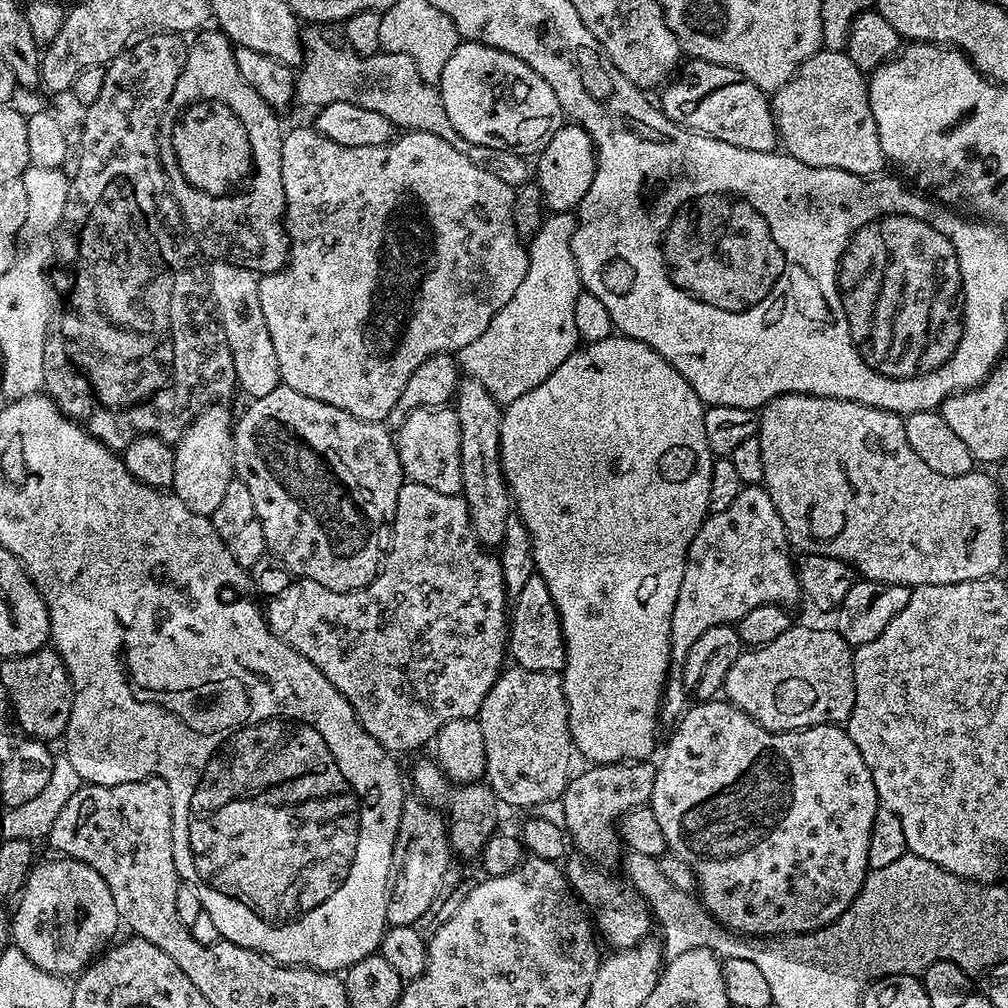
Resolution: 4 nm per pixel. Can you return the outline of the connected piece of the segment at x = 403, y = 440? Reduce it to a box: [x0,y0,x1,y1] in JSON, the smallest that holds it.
[394,407,463,496]

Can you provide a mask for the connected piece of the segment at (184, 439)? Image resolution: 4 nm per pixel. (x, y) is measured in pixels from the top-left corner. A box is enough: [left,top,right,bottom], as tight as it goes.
[171,415,234,517]

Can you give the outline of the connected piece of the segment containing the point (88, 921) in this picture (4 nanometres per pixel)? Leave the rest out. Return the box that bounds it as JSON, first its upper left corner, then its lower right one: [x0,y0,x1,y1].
[10,858,122,977]

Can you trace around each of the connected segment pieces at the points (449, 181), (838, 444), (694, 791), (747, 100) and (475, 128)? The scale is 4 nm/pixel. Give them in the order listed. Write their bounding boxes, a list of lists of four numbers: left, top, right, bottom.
[[257,127,528,424],[758,392,1006,589],[650,698,878,936],[658,58,777,151],[438,40,566,153]]

